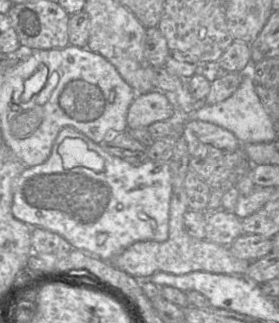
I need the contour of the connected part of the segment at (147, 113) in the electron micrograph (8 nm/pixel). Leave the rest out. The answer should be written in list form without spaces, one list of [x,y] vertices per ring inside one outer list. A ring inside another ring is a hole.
[[[162,91],[137,93],[127,113],[128,129],[147,128],[154,122],[176,119],[176,109]]]

